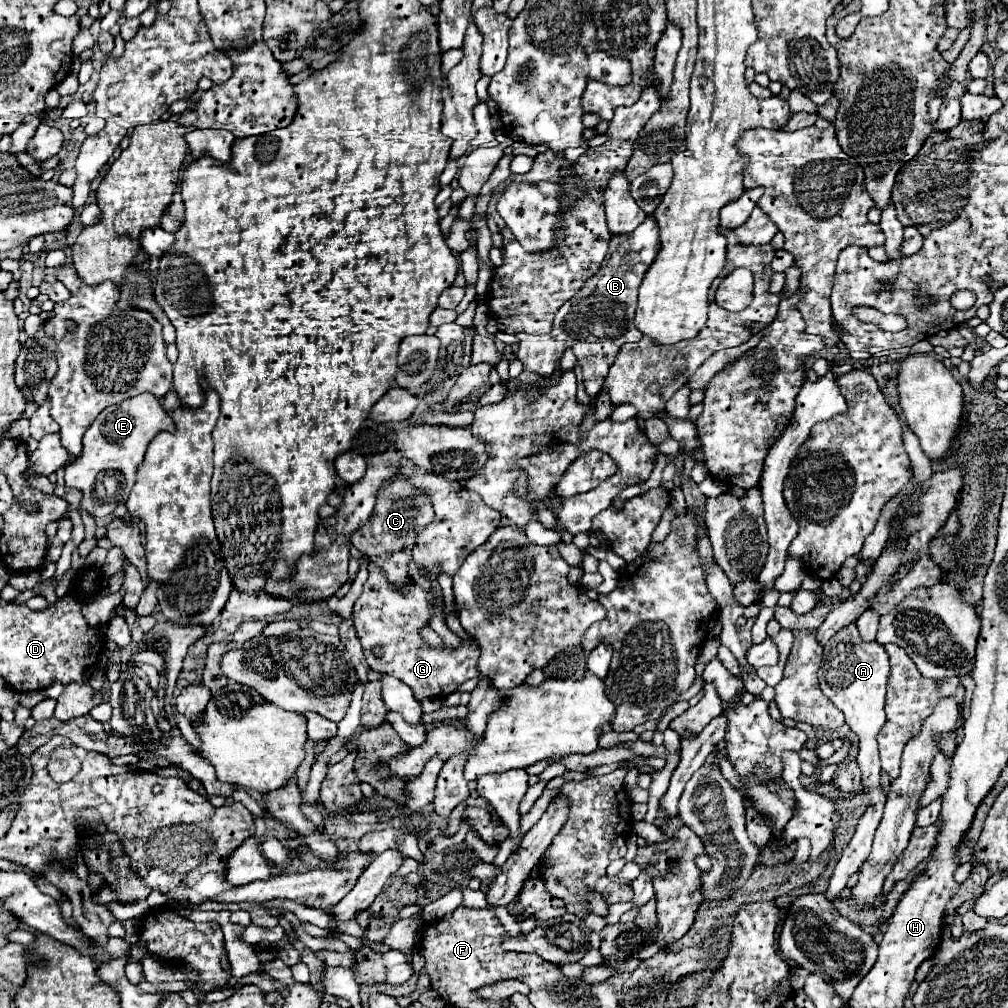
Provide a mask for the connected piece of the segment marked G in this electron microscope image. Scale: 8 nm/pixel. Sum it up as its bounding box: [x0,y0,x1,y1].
[353,562,477,700]

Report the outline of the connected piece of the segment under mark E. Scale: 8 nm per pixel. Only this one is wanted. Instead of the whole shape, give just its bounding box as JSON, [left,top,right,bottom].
[63,392,175,520]

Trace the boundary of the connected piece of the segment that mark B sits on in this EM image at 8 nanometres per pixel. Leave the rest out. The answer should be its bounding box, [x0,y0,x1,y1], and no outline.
[517,218,659,396]

